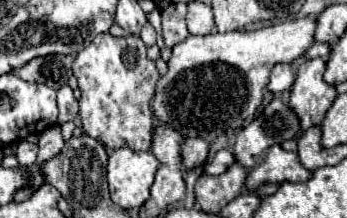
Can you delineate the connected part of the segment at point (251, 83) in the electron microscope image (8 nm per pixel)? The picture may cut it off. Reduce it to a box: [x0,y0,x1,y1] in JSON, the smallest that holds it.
[152,18,314,142]

